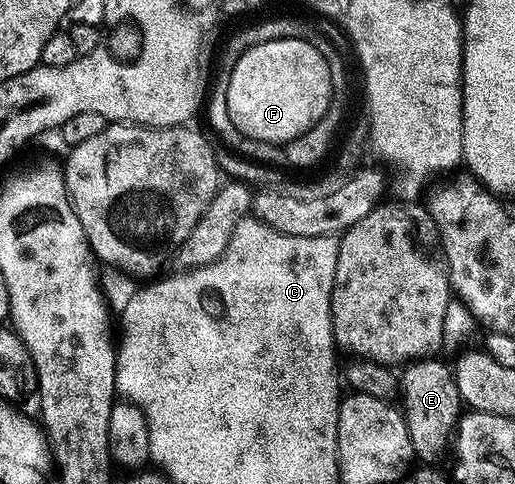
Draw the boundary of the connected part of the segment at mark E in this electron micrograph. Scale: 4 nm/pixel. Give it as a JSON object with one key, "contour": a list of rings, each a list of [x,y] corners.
{"contour":[[[418,359],[406,364],[403,369],[405,374],[399,377],[401,393],[405,396],[403,416],[416,460],[421,463],[436,462],[433,460],[440,455],[441,450],[454,440],[454,431],[463,413],[454,370],[450,366],[448,369],[441,361],[433,360],[437,359]]]}

